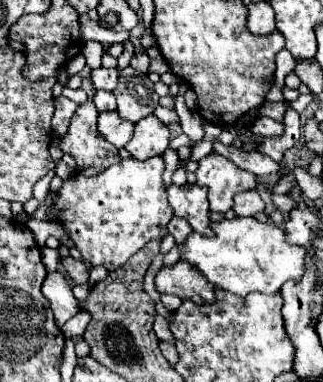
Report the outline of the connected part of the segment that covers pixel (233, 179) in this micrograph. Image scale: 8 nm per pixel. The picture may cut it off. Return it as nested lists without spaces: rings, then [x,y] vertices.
[[[209,154],[201,158],[195,178],[197,186],[209,186],[209,204],[215,212],[231,210],[237,194],[257,188],[257,180],[251,172],[237,168],[221,154]]]

